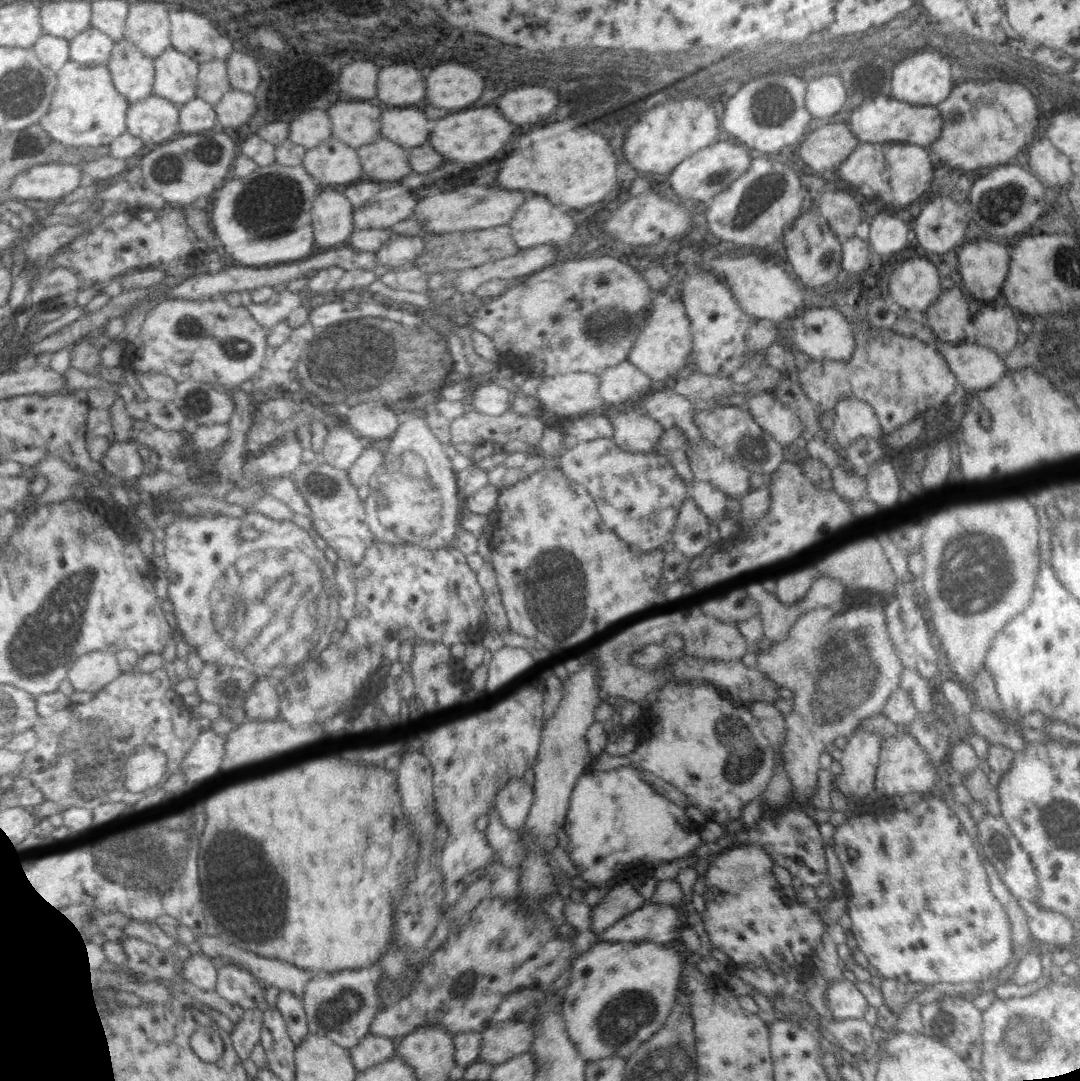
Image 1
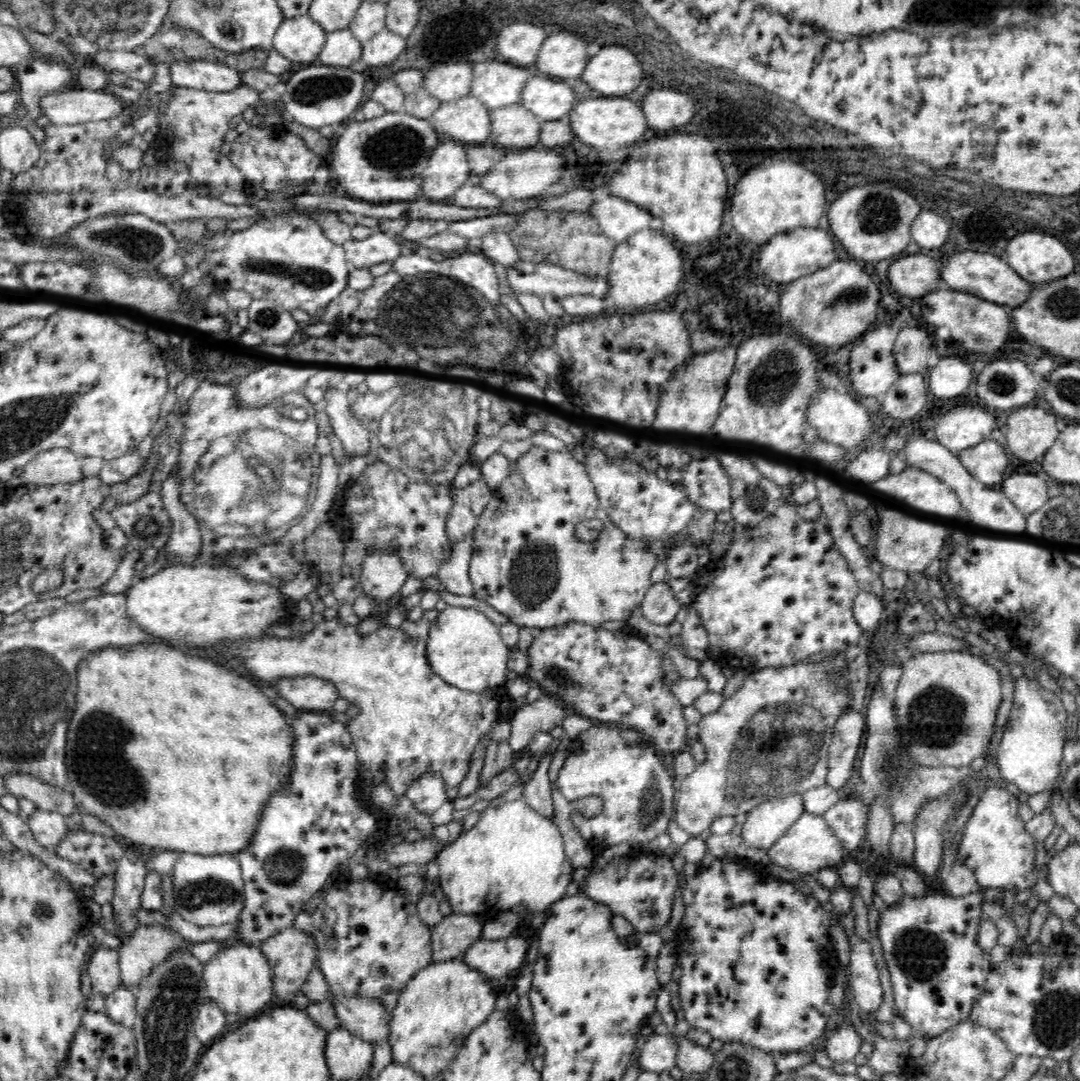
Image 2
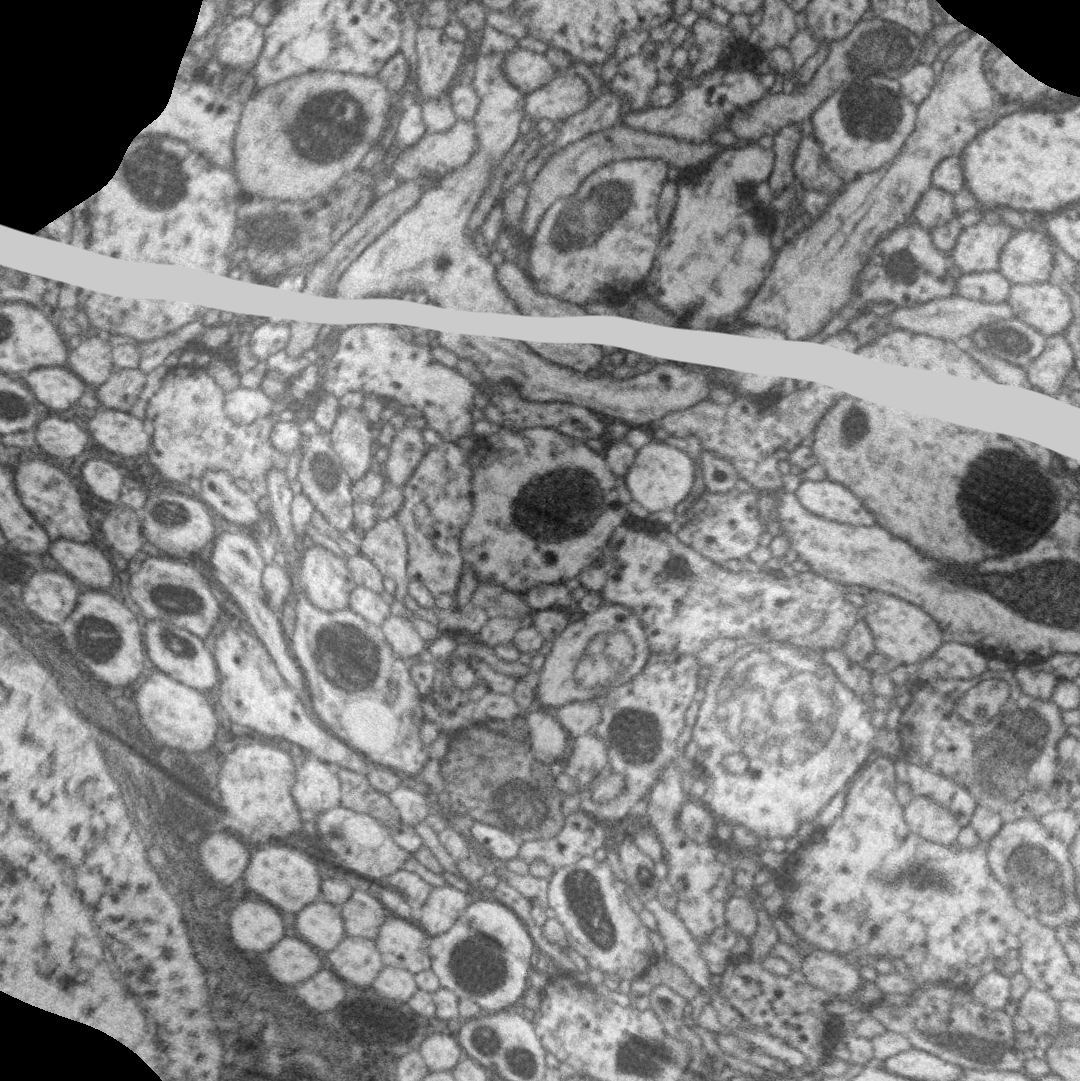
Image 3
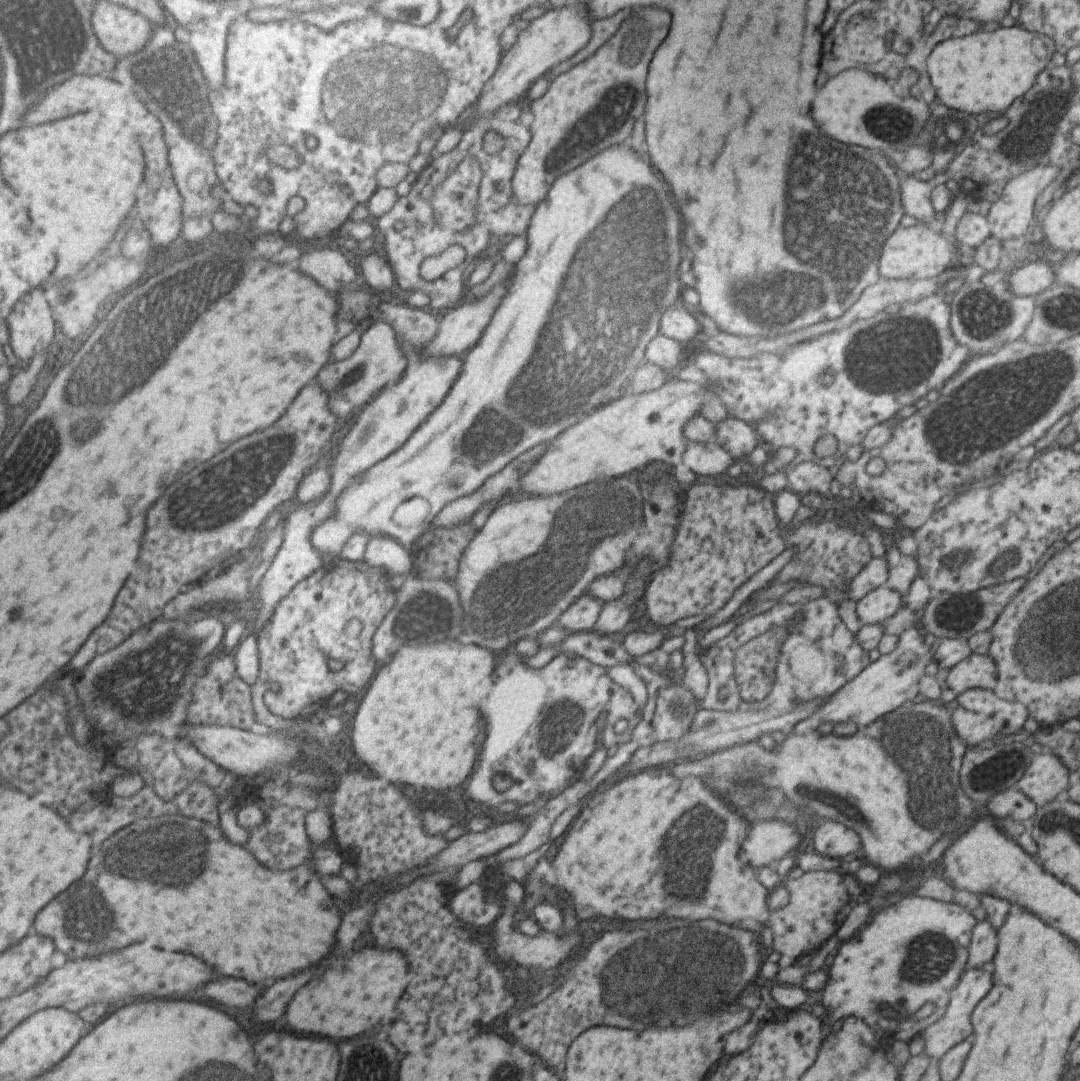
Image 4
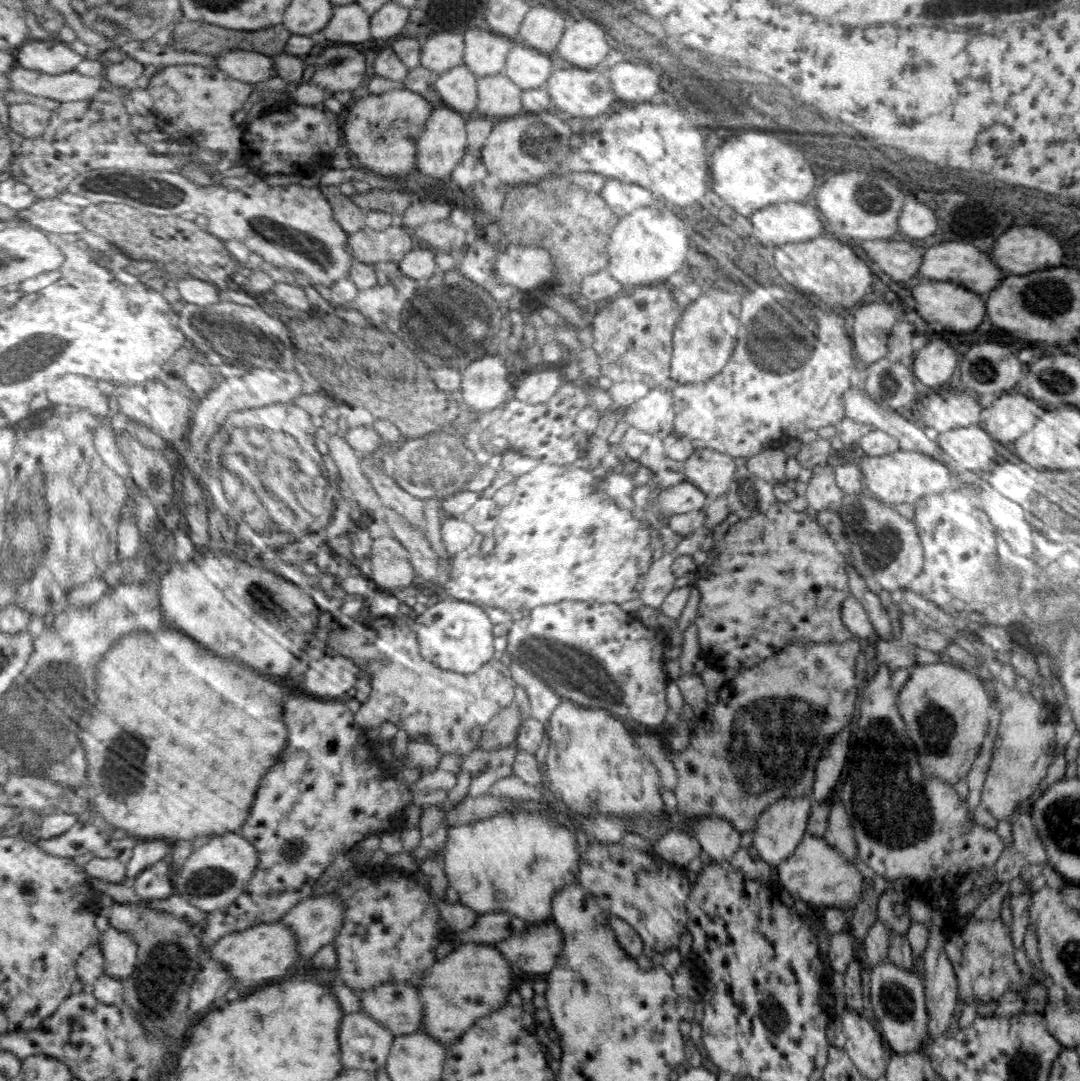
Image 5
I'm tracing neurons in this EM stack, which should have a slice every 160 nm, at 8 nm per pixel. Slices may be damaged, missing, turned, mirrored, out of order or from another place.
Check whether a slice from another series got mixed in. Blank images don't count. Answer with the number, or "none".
4

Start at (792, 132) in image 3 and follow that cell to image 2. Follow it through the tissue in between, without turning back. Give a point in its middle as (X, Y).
(452, 937)

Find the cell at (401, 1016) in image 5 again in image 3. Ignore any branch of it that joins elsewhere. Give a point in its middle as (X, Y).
(935, 207)

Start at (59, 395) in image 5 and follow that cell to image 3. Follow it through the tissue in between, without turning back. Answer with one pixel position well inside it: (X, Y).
(935, 822)

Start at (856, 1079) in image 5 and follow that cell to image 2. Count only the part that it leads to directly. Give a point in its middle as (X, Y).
(845, 1043)

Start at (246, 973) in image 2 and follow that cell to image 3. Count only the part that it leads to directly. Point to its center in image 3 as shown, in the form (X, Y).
(1026, 258)

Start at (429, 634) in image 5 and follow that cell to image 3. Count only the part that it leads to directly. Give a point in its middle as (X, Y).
(662, 476)

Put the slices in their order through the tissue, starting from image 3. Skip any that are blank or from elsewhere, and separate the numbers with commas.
3, 1, 2, 5

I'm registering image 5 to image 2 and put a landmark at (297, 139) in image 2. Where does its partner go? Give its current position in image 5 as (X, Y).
(313, 123)

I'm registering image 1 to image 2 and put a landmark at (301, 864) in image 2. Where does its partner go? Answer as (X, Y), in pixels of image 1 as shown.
(412, 926)

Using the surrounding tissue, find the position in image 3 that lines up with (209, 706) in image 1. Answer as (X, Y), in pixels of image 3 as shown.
(889, 703)

